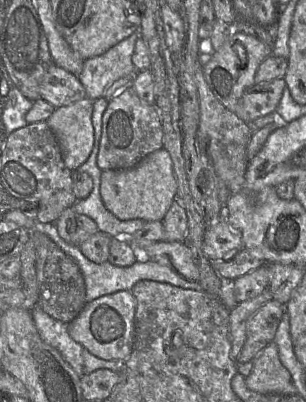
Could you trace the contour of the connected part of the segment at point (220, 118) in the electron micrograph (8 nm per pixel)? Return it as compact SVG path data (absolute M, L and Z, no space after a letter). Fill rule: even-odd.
M204 65L203 69L199 69L196 72L195 80L200 101L200 123L197 131L199 140L201 140L203 135L203 137L210 139L208 142L237 144L247 147L252 136L251 125L241 120L216 98L205 79Z

